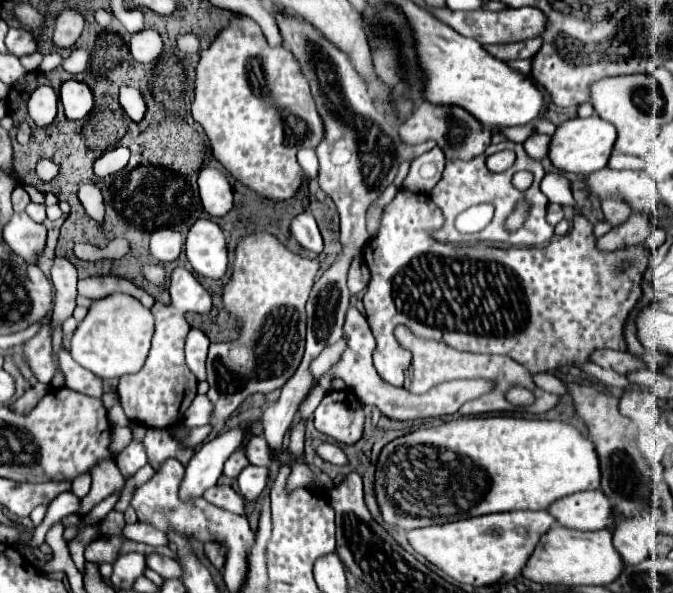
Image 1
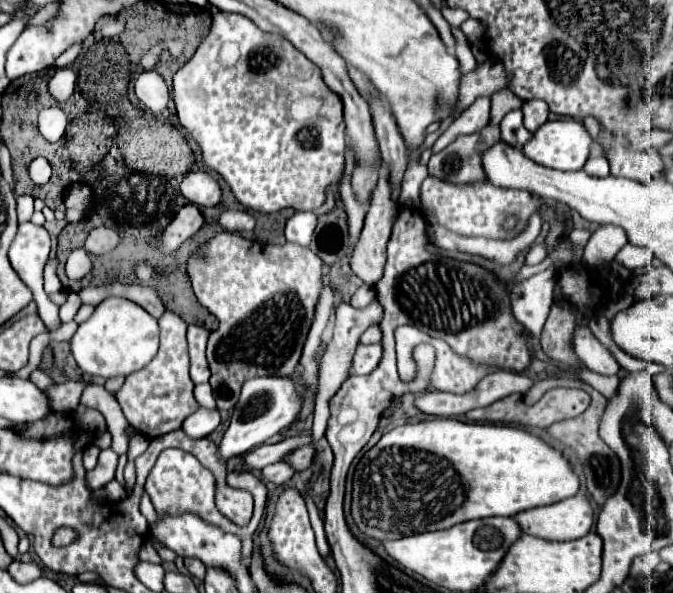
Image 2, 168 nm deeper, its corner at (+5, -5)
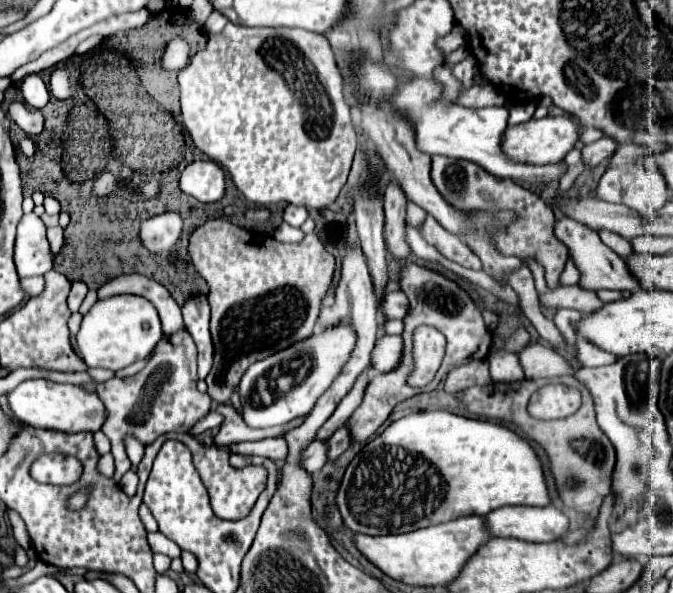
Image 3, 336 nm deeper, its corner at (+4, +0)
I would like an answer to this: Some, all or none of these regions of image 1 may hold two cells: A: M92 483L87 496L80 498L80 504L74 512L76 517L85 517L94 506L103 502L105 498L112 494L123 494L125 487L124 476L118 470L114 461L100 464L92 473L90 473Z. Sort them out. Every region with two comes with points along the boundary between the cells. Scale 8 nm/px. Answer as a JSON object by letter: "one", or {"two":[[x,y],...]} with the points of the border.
{"A":"one"}

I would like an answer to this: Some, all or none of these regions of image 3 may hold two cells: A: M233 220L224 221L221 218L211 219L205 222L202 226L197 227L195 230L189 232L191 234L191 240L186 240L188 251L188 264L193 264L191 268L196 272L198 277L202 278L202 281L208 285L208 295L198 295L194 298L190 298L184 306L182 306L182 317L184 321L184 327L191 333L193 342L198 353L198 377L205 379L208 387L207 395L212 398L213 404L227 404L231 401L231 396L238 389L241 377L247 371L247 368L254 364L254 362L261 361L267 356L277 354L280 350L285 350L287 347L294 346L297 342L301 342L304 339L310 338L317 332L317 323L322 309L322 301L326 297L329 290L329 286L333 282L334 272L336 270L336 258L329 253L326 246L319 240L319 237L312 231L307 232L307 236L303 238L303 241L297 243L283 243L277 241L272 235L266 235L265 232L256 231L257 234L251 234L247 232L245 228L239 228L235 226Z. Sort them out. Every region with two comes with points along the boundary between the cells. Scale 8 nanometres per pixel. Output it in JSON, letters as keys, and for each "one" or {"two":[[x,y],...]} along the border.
{"A":{"two":[[207,296],[209,335],[213,347],[213,361],[205,379]]}}

